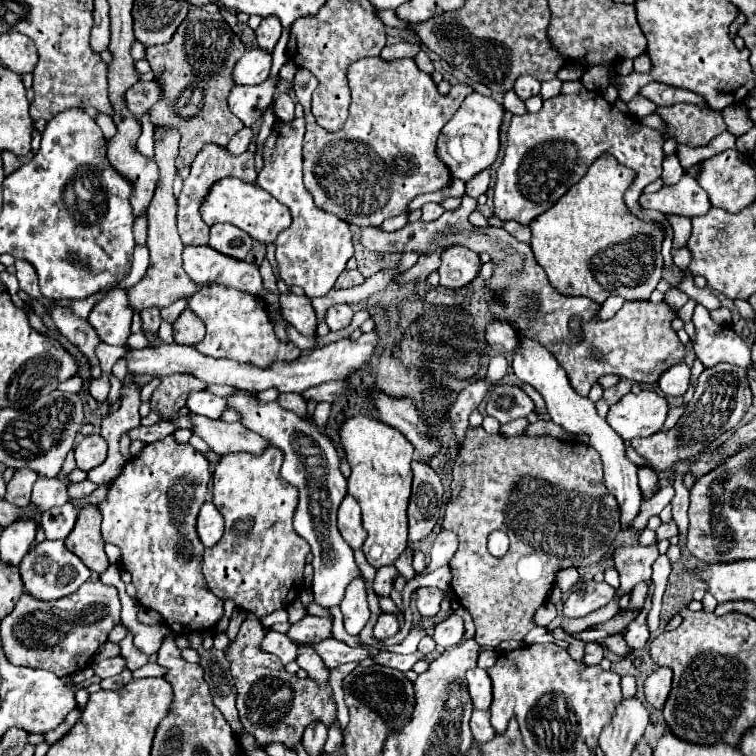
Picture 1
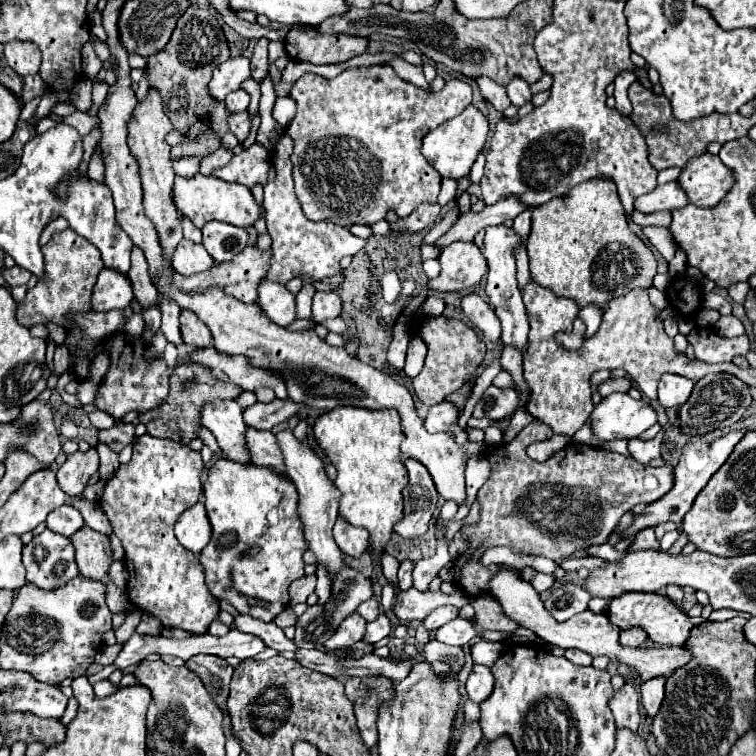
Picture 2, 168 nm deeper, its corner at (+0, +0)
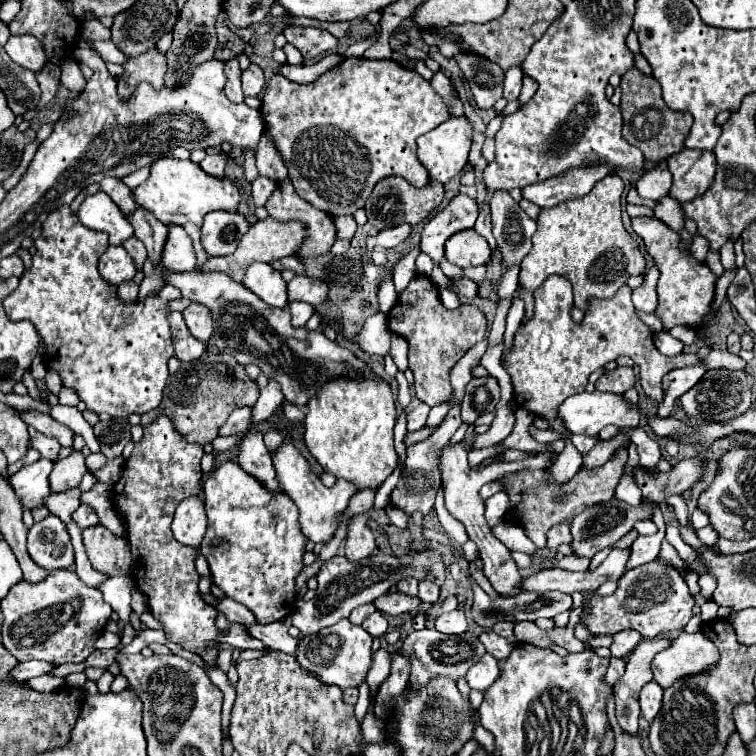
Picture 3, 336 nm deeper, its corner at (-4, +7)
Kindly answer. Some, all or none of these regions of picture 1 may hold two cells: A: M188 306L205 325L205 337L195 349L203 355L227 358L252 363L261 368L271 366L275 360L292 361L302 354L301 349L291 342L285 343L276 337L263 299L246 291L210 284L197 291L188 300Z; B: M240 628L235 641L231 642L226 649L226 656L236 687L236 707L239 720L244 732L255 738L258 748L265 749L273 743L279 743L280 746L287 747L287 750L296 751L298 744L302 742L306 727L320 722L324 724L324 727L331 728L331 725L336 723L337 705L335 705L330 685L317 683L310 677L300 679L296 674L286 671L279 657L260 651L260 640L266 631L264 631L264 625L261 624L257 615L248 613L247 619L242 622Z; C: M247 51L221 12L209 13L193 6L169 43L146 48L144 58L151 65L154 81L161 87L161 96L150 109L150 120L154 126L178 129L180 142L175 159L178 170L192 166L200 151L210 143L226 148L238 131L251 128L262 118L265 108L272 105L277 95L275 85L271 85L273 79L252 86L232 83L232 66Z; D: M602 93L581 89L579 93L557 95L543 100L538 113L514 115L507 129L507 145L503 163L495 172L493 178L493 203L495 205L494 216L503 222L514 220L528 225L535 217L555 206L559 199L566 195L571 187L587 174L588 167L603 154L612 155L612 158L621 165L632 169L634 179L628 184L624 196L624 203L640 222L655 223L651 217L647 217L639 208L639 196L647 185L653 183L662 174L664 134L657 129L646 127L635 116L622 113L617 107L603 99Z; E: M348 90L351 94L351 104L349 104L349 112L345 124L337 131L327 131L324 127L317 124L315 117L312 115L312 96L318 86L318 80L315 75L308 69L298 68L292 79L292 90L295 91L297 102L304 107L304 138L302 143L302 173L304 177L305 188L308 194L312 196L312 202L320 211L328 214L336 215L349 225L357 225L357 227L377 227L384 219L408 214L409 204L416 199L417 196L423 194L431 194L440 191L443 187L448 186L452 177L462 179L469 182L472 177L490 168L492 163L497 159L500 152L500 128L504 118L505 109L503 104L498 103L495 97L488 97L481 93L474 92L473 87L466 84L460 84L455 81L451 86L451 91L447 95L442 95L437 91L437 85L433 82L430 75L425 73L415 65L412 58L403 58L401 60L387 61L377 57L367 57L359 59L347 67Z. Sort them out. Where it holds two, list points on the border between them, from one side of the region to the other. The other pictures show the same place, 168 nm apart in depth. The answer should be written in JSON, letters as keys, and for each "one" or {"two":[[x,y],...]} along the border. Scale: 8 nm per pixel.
{"A":"one","B":"one","C":{"two":[[233,85],[228,92],[227,106],[245,126]]},"D":"one","E":{"two":[[473,92],[460,103],[456,111],[440,129],[436,138],[434,152],[452,176]]}}

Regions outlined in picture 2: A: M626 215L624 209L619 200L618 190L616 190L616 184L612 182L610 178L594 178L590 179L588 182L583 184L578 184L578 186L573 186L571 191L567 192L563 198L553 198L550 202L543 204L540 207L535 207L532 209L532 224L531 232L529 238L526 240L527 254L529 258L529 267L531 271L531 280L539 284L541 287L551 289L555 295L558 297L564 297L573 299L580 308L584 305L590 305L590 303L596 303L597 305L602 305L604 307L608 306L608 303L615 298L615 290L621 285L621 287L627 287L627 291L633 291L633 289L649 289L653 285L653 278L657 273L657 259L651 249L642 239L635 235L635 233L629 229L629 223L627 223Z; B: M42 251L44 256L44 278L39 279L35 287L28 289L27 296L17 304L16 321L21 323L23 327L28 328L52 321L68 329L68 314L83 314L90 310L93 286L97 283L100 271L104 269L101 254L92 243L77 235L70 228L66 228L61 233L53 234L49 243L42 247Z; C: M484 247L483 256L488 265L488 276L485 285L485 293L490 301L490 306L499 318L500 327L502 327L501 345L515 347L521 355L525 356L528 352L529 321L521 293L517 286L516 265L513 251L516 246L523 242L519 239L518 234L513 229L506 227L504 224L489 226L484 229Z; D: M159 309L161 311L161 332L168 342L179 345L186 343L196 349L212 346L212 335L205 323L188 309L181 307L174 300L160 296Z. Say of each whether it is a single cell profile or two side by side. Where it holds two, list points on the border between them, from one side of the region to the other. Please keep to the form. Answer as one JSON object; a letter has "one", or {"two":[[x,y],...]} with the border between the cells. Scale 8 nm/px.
{"A":"one","B":"one","C":"one","D":{"two":[[181,310],[179,313],[179,332],[182,342]]}}

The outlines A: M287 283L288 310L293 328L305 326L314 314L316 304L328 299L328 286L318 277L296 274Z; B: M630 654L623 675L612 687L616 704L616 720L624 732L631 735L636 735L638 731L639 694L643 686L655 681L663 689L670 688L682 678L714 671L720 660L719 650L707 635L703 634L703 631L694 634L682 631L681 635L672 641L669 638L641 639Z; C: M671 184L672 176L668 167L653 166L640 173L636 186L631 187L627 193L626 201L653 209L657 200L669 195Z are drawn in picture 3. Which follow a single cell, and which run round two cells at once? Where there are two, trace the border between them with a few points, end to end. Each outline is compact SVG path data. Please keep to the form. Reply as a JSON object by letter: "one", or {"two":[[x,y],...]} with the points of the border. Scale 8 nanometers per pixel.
{"A":{"two":[[288,303],[293,300],[306,301],[314,306]]},"B":{"two":[[672,641],[667,647],[659,651],[651,661],[650,668],[654,680]]},"C":{"two":[[636,186],[635,189],[640,195],[655,201]]}}

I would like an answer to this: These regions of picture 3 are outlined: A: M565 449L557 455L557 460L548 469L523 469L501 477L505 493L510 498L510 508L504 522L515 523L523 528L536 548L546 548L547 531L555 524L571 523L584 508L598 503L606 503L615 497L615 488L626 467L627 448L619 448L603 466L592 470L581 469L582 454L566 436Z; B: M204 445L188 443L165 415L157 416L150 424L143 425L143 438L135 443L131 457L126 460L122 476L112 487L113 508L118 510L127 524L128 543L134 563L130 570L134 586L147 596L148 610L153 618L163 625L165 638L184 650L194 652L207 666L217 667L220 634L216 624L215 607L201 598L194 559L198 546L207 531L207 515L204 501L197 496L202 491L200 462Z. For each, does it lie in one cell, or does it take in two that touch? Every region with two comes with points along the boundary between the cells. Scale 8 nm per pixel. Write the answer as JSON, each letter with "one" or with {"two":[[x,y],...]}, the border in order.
{"A":{"two":[[546,469],[545,480],[555,483],[564,483],[571,479],[580,469]]},"B":{"two":[[196,495],[185,497],[176,506],[170,529],[173,536],[180,543],[197,549]]}}

